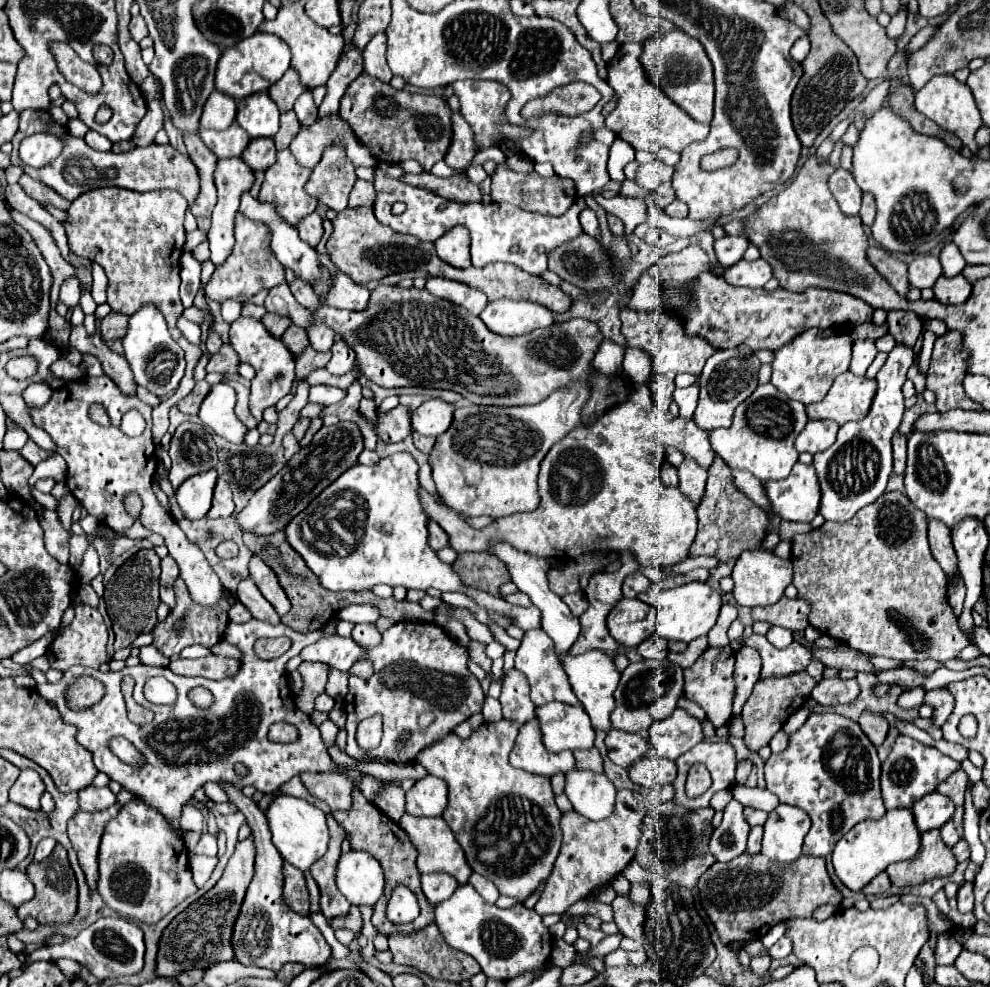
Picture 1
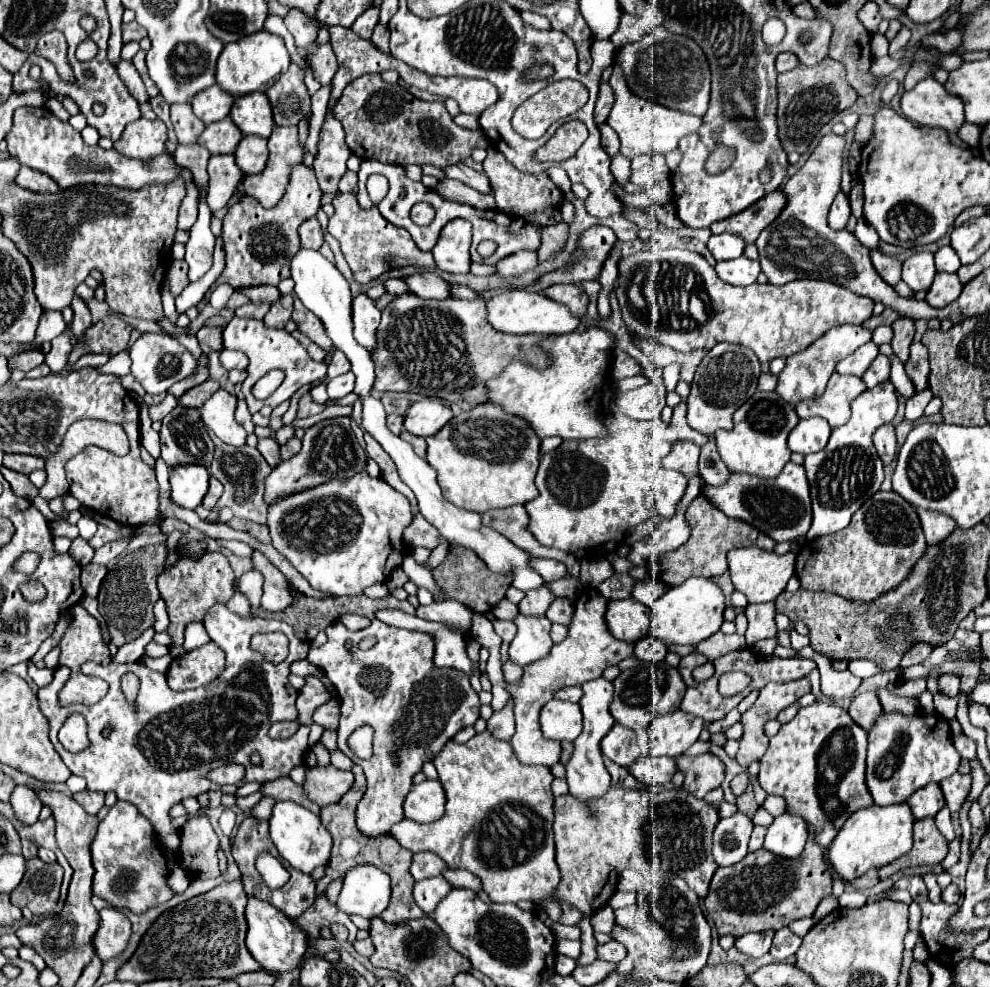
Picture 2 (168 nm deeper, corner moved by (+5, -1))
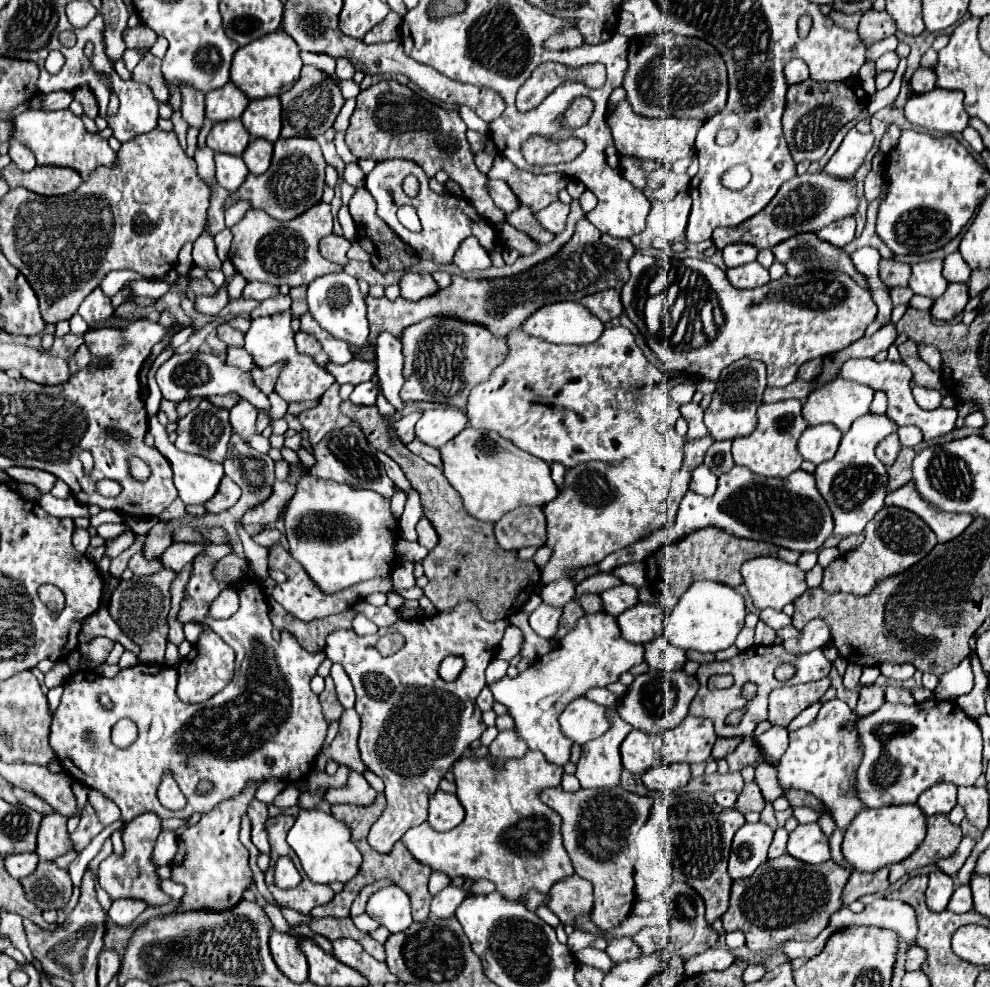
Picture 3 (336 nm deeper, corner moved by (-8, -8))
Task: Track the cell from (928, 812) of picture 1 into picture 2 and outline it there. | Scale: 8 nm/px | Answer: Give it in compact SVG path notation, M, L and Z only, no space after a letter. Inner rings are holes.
M929 783L925 787L921 787L919 791L915 791L909 799L907 805L913 811L915 819L923 819L923 817L935 817L937 811L945 805L943 799L943 791L937 783Z

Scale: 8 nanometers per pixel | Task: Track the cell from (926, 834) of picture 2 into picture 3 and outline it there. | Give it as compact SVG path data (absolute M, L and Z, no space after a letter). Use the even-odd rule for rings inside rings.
M944 814L930 816L928 834L926 834L920 850L916 850L916 854L908 856L906 862L898 862L898 864L890 866L890 882L894 884L904 874L908 874L916 868L928 866L928 864L936 864L938 860L954 854L960 840L962 840L962 830L958 826L954 826L948 820L948 816L944 816Z

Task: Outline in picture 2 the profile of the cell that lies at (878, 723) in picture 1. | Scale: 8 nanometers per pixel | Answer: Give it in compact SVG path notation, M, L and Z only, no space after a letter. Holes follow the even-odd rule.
M865 691L853 697L851 705L849 705L849 715L851 719L863 727L867 731L867 727L871 727L871 723L875 723L875 715L879 713L881 703L877 699L877 695L873 691Z

